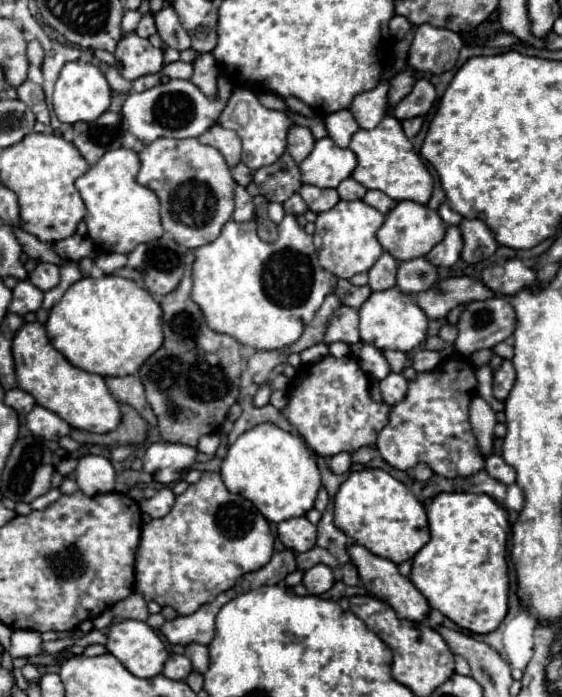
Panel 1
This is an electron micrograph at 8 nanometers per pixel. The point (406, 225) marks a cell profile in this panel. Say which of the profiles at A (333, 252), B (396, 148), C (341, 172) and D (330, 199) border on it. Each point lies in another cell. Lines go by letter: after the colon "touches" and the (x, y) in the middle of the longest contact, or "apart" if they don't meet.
A: touches (376, 235)
B: touches (412, 200)
C: apart
D: apart

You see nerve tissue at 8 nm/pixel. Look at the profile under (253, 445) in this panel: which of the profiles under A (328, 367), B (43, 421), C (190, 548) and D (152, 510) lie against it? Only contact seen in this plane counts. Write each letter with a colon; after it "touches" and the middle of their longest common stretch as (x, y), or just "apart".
A: touches (306, 444)
B: apart
C: touches (243, 497)
D: apart

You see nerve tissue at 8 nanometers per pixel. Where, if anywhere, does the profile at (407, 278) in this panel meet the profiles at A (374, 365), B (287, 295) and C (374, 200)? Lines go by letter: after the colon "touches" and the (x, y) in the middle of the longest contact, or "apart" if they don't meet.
A: apart
B: apart
C: apart

